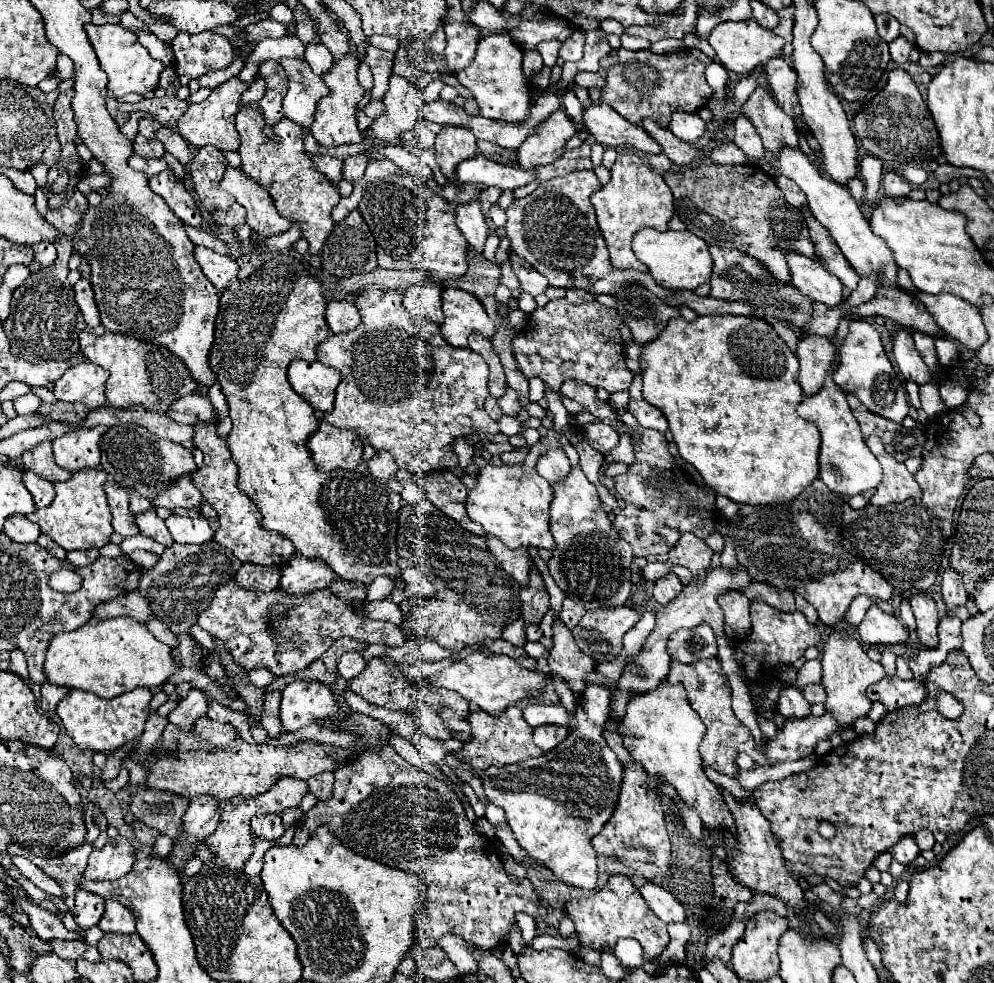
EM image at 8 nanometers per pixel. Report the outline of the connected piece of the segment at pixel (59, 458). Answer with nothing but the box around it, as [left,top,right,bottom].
[52,427,108,471]

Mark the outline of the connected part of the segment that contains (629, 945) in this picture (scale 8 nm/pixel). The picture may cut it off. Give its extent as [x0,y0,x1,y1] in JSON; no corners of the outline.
[612,939,646,967]

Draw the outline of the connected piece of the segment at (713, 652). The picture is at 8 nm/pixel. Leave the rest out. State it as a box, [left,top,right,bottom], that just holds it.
[668,623,718,663]

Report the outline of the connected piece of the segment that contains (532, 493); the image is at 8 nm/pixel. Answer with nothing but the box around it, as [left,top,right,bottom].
[466,391,568,549]

